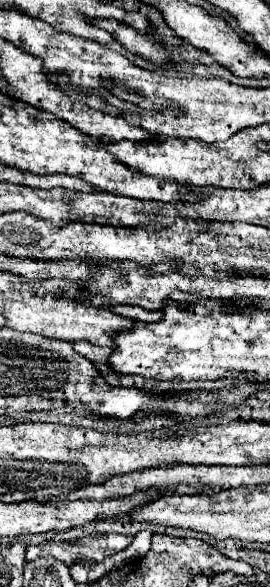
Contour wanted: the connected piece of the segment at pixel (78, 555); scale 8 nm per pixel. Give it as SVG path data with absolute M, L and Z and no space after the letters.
M105 534L105 536L91 536L83 538L79 542L47 542L41 546L27 546L27 560L37 560L45 556L53 556L61 560L65 566L73 566L75 562L103 562L103 558L117 554L129 544L133 536L121 536L121 534Z

